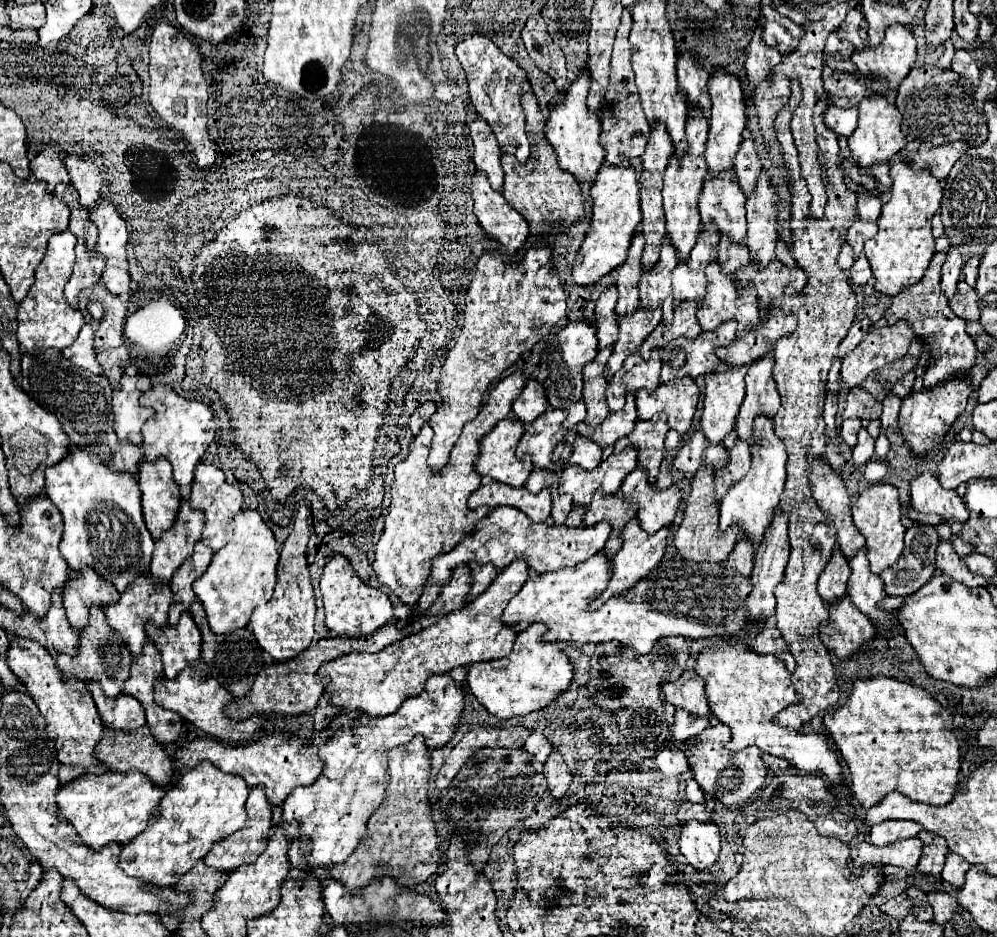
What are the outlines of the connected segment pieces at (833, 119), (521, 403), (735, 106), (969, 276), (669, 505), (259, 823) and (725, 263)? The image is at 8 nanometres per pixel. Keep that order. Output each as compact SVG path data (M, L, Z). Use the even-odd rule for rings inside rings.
M829 105L829 109L825 109L823 117L825 117L825 125L829 129L833 129L837 135L849 137L857 127L857 107L843 109L837 105Z
M531 379L525 389L521 391L521 395L515 399L513 403L513 417L517 421L521 421L525 427L531 425L539 415L543 415L543 411L547 409L547 401L545 401L545 393L543 387Z
M717 69L711 79L709 79L709 95L711 95L711 127L709 127L709 139L707 139L707 149L705 149L705 159L709 165L709 175L711 177L721 177L721 173L733 171L733 159L741 149L743 141L743 131L747 123L745 115L745 95L741 91L739 79L735 75L729 75L727 71Z
M971 257L965 265L963 265L963 277L965 277L965 281L967 281L967 285L969 287L975 287L975 283L977 283L977 265L981 263L981 257Z
M637 467L625 477L621 485L621 493L627 499L637 501L639 505L637 519L641 527L651 535L673 521L681 503L681 493L675 485L665 491L657 491L653 485L649 485L647 473L641 467Z
M261 785L257 787L251 787L249 791L249 797L247 797L247 803L245 803L245 809L247 809L247 825L243 829L239 829L237 833L225 837L225 841L219 841L217 845L213 845L213 849L205 855L205 863L209 867L215 867L215 869L221 869L221 871L233 871L237 869L239 865L243 863L253 863L255 857L259 857L265 847L267 847L267 839L269 839L269 829L271 829L271 805L265 797L265 789Z
M721 241L719 245L719 263L721 263L721 269L725 275L735 275L737 271L745 269L747 267L747 253L745 253L745 247L743 245L733 245L729 241Z

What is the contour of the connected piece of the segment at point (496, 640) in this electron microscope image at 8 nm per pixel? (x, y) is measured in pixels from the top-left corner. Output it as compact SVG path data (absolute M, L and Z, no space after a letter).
M513 561L509 569L497 575L487 591L469 601L463 609L441 617L435 625L423 629L421 633L413 633L411 637L389 645L381 653L353 651L325 663L318 670L318 674L329 677L325 697L341 695L341 703L333 705L339 705L345 711L361 711L369 717L385 717L395 713L407 697L411 697L413 693L417 695L423 689L427 677L433 673L447 673L453 667L507 657L511 653L517 631L505 627L501 615L511 597L519 593L519 589L527 581L527 575L529 569L525 561Z

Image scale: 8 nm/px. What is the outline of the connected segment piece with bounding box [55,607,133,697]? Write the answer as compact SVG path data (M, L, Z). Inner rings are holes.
M93 607L89 613L89 625L79 633L79 653L77 657L67 657L67 655L57 655L55 663L61 669L61 673L69 679L75 677L83 683L97 681L101 689L105 691L107 697L119 697L123 693L123 685L129 679L129 667L133 657L129 655L123 639L119 633L113 633L113 629L105 621L105 613L101 607Z

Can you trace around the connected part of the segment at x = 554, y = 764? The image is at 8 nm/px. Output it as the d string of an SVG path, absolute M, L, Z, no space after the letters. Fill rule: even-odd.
M553 751L545 761L545 777L549 783L549 793L553 797L563 797L569 787L569 769L561 759L559 751Z

